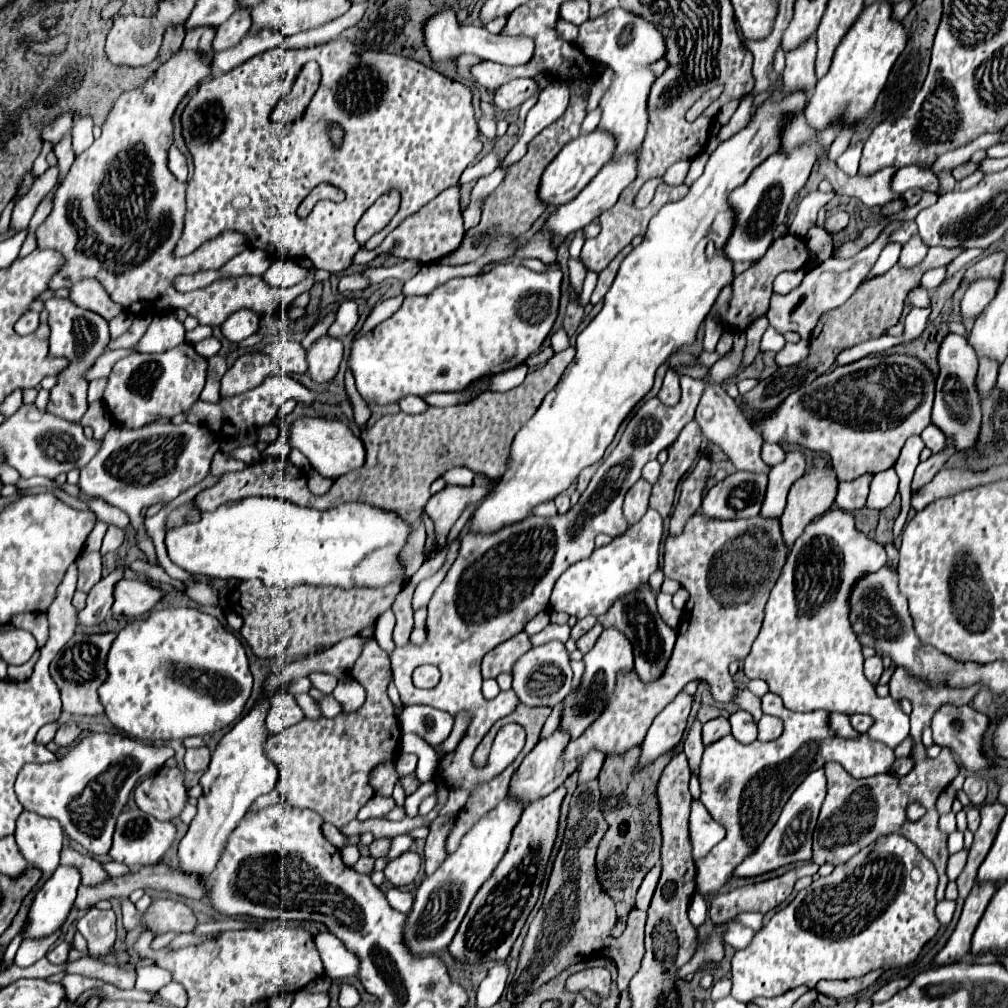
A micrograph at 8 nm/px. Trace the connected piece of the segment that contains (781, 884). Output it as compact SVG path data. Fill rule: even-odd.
M810 862L796 870L788 870L782 876L762 880L756 884L748 884L748 886L732 890L728 894L720 894L720 898L716 900L716 920L730 920L740 912L766 914L768 910L776 908L790 896L798 878L814 876L816 872L818 872L818 866L814 862Z

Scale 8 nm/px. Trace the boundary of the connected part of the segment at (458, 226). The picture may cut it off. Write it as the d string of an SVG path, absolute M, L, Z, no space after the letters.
M452 186L452 188L444 190L442 194L438 194L434 200L430 200L416 214L408 216L396 230L392 230L386 236L386 240L378 248L367 250L360 244L361 248L354 256L352 266L356 266L356 268L366 266L372 258L376 258L382 252L428 264L428 262L434 262L434 260L442 258L444 254L450 254L452 250L456 250L462 236L464 236L464 226L462 226L462 212L460 212L460 192L458 192L458 186Z

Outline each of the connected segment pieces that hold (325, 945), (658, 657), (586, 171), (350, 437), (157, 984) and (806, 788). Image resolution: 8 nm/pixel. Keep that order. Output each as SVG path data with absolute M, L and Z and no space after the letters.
M322 930L316 934L316 944L318 944L324 966L328 968L330 978L350 980L350 978L358 976L360 958L354 952L350 952L338 936Z
M642 586L642 590L636 590L628 594L628 598L618 598L616 604L610 606L606 614L598 618L598 622L604 628L616 628L620 630L634 646L634 662L636 662L636 674L642 682L658 680L672 656L674 642L676 642L676 630L672 630L656 612L656 594L650 590L650 586Z
M602 130L580 134L568 146L564 146L560 154L548 164L548 170L544 170L538 186L538 194L540 194L538 200L544 202L546 206L558 206L558 204L570 202L600 172L600 168L606 162L610 162L610 158L612 158L612 136L604 134Z
M298 416L290 424L288 440L292 448L298 448L312 464L316 472L320 472L326 478L338 478L348 472L354 472L364 466L366 462L366 448L358 436L352 434L352 430L344 422L330 422L322 416Z
M158 964L152 966L142 966L136 970L136 988L138 990L148 990L148 992L158 992L162 986L172 982L172 972L166 968L160 968Z
M818 768L812 774L808 774L804 778L804 782L794 790L794 794L786 802L786 806L784 806L778 822L774 824L772 832L768 834L768 838L758 846L756 854L748 856L736 868L734 876L758 876L758 874L776 870L776 868L792 864L792 862L810 860L812 858L812 832L816 826L816 818L818 818L820 806L824 802L824 796L826 796L826 774L824 774L824 768Z

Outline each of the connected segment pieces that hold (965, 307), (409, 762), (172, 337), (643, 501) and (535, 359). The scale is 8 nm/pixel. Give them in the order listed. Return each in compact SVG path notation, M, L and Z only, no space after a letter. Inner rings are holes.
M980 280L980 282L974 282L964 298L962 298L962 320L968 320L968 318L978 318L982 314L982 310L992 302L992 298L996 296L996 282L992 280Z
M400 753L396 761L396 771L399 777L407 776L416 769L418 758L415 754Z
M172 312L156 314L148 332L136 344L136 350L138 352L166 352L182 344L184 332L186 332L184 324Z
M640 478L626 494L624 500L624 518L628 520L628 524L636 524L644 512L646 512L646 504L648 504L648 494L650 494L650 484L648 480Z
M546 346L546 348L542 348L540 352L536 352L536 354L532 354L528 360L526 360L526 364L528 366L536 366L536 364L544 364L550 356L554 354L554 350L550 348L550 346Z

